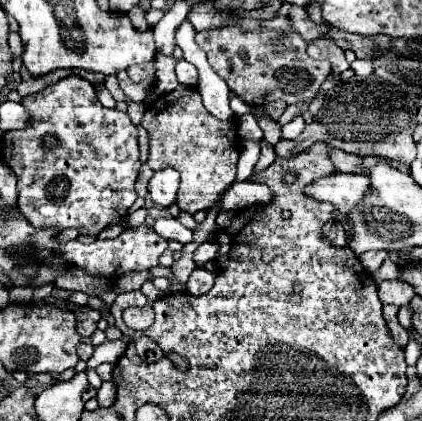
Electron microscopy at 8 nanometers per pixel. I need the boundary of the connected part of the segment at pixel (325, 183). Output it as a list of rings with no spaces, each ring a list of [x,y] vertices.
[[[340,172],[320,178],[305,188],[306,195],[317,201],[333,203],[343,215],[349,215],[367,193],[371,193],[371,181],[367,175]]]

